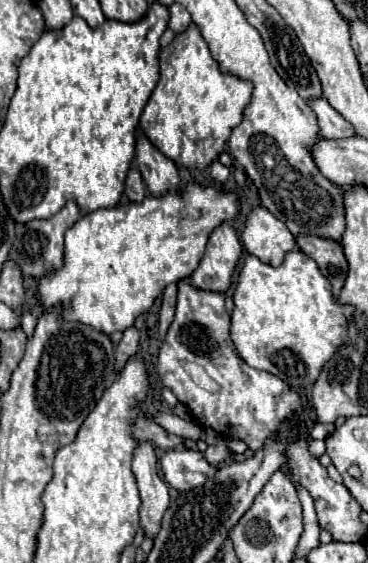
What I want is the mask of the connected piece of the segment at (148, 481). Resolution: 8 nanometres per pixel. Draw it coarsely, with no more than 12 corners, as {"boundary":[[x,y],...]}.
{"boundary":[[150,443],[132,461],[142,497],[140,527],[154,539],[170,507]]}

